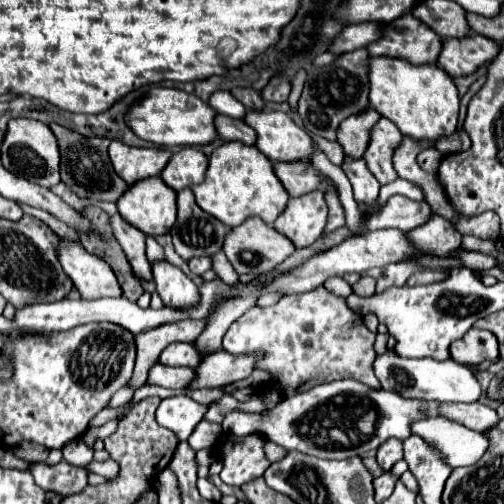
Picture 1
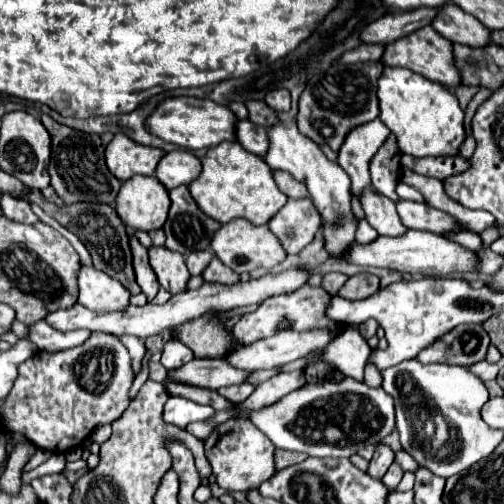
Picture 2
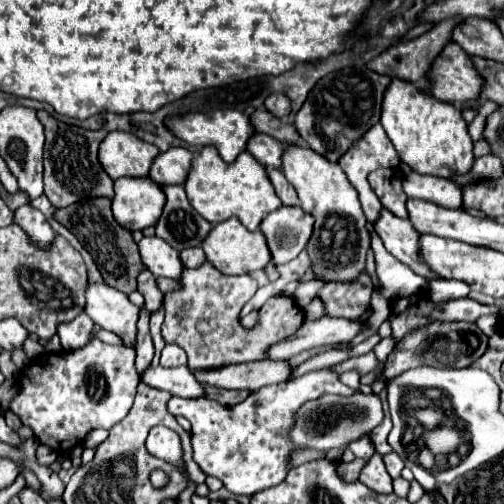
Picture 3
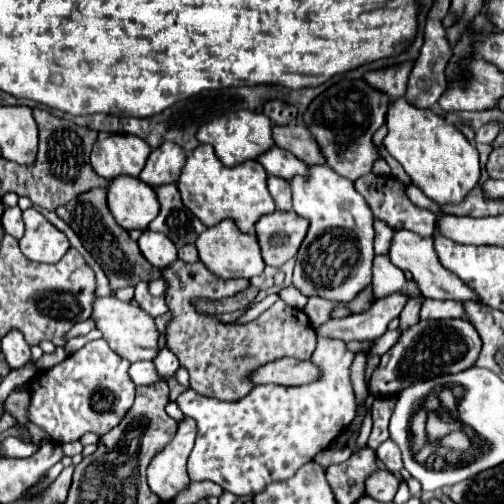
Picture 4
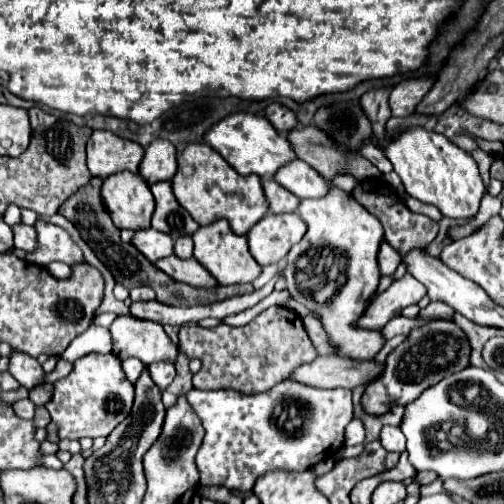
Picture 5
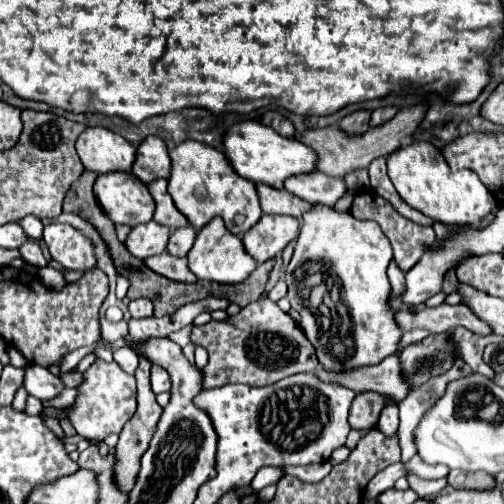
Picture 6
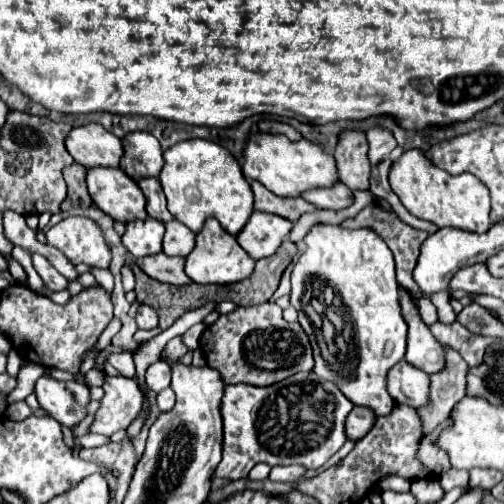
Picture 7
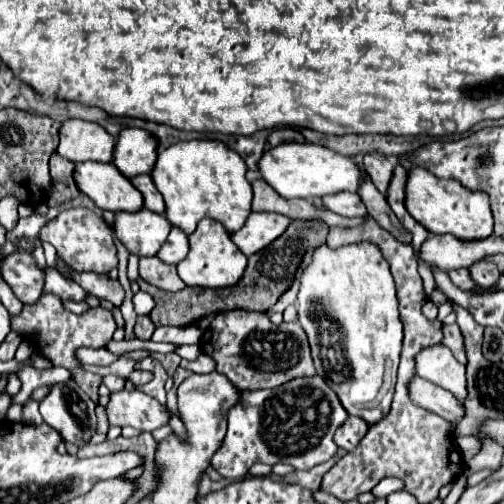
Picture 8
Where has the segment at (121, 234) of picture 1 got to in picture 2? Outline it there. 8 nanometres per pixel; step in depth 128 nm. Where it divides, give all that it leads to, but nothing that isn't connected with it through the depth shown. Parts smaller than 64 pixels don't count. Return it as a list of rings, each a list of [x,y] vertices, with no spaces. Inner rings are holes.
[[[128,228],[128,238],[130,238],[130,248],[132,248],[132,256],[134,256],[134,272],[136,272],[136,280],[142,288],[142,292],[148,296],[148,300],[152,300],[158,292],[158,280],[156,274],[152,272],[152,266],[148,264],[148,250],[138,242],[134,230]]]

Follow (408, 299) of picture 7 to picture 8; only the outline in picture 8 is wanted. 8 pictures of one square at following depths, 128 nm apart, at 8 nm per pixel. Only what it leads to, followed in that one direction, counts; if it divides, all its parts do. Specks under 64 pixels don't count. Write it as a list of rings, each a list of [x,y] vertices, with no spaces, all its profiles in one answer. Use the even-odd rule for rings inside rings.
[[[432,344],[416,354],[416,374],[450,390],[460,404],[466,399],[464,370],[464,364],[460,364],[444,344]]]

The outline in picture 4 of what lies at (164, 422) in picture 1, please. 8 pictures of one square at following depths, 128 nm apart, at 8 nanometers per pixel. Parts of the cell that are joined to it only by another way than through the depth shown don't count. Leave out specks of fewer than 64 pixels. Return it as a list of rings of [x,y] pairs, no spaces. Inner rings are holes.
[[[318,338],[318,346],[314,350],[314,366],[320,368],[320,378],[304,384],[304,386],[278,386],[264,384],[256,386],[250,394],[236,402],[220,402],[216,398],[206,398],[196,394],[192,388],[184,390],[176,404],[184,412],[184,416],[192,418],[198,426],[196,444],[188,458],[188,474],[190,480],[212,480],[220,484],[224,490],[236,496],[254,496],[262,492],[268,484],[290,478],[300,466],[310,462],[318,452],[326,450],[328,444],[340,436],[356,414],[356,394],[350,384],[350,364],[354,354],[344,348],[340,340],[324,340]]]

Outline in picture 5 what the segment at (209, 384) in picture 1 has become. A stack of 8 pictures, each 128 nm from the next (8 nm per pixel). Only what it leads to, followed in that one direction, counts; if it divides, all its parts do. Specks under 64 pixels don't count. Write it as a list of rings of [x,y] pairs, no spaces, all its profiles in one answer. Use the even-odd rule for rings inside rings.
[[[406,274],[404,278],[394,280],[388,290],[384,290],[382,294],[378,294],[372,300],[372,304],[366,308],[366,312],[358,320],[358,324],[360,324],[360,328],[382,330],[386,326],[386,322],[400,316],[400,312],[406,306],[418,304],[418,300],[422,296],[426,296],[424,284],[420,284],[416,278]]]

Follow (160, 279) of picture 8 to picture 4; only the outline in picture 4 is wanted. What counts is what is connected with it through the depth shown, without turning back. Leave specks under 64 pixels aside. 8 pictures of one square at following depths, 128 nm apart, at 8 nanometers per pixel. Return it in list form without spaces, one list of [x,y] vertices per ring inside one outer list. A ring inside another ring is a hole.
[[[176,260],[164,270],[164,280],[164,300],[170,308],[170,314],[174,316],[166,326],[166,346],[176,352],[180,364],[192,374],[192,388],[202,396],[240,400],[254,388],[246,380],[246,374],[252,372],[252,368],[284,356],[310,360],[316,348],[316,334],[310,318],[302,310],[288,306],[284,300],[274,302],[264,314],[248,324],[226,324],[212,314],[198,314],[194,298],[220,300],[234,296],[249,286],[247,279],[223,280],[214,276],[202,262],[186,264]]]

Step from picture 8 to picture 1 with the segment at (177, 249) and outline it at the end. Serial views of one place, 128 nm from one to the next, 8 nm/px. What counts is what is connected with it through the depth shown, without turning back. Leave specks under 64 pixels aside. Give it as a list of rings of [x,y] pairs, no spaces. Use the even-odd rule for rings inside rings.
[[[192,258],[190,262],[188,262],[188,266],[190,266],[190,270],[194,272],[194,274],[198,274],[198,276],[202,276],[206,270],[210,270],[212,268],[212,260],[210,258]]]

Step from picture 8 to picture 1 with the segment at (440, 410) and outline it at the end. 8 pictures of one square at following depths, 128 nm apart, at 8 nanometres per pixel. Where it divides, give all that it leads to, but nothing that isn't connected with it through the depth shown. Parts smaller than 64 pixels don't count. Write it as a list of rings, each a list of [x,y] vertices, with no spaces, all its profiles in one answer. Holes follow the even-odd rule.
[[[156,364],[150,370],[146,384],[156,384],[162,388],[186,388],[194,378],[192,368],[170,368],[164,364]]]

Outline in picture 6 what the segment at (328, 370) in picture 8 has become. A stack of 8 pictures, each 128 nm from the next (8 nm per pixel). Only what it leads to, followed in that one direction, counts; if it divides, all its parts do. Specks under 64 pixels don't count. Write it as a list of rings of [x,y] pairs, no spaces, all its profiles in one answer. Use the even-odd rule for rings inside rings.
[[[314,204],[312,210],[304,212],[300,236],[296,240],[296,248],[292,254],[290,264],[286,266],[286,284],[288,284],[288,300],[292,308],[296,308],[302,316],[302,330],[310,340],[316,340],[316,334],[324,334],[316,322],[316,314],[312,314],[300,300],[292,272],[308,260],[322,260],[326,262],[332,272],[340,280],[340,298],[342,304],[348,308],[348,316],[352,326],[346,332],[338,332],[334,342],[330,344],[314,344],[318,352],[318,360],[324,368],[330,370],[348,370],[356,366],[372,366],[384,360],[386,356],[394,354],[398,348],[398,340],[402,336],[400,328],[394,322],[394,312],[388,308],[390,284],[386,276],[388,262],[392,260],[392,248],[388,238],[380,230],[380,226],[372,220],[358,220],[350,212],[340,212],[326,204]],[[388,406],[384,410],[384,414],[380,414],[380,420],[378,420],[378,428],[382,434],[386,434],[388,438],[396,434],[398,430],[398,406]]]

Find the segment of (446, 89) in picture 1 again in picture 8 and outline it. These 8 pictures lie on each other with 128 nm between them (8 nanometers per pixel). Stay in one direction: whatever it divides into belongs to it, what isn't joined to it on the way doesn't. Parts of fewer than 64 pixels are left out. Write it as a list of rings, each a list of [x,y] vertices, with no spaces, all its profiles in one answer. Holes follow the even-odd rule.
[[[422,166],[408,170],[406,210],[432,234],[454,234],[462,240],[486,238],[492,234],[492,210],[486,192],[470,190],[458,180],[444,180]]]

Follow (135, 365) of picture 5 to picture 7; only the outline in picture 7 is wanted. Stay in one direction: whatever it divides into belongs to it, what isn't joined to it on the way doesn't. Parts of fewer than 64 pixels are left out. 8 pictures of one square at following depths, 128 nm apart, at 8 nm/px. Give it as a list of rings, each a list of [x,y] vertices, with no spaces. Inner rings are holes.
[[[122,350],[122,352],[114,352],[106,358],[108,364],[112,364],[122,376],[128,376],[132,378],[134,376],[134,368],[132,368],[132,354],[128,350]]]

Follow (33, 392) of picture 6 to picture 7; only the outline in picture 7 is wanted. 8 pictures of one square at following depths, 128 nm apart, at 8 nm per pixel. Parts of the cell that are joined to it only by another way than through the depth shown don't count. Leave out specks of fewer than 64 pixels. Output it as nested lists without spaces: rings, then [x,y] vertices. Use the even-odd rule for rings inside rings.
[[[42,376],[34,386],[34,394],[40,402],[40,408],[44,408],[52,418],[68,428],[72,428],[86,416],[84,408],[90,398],[84,384]]]

